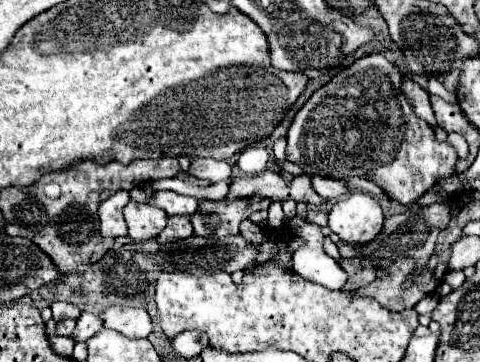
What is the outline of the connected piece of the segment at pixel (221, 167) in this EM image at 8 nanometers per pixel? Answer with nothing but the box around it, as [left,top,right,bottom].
[188,157,232,183]

